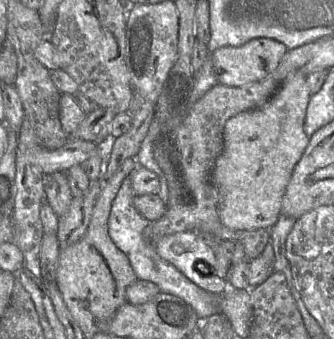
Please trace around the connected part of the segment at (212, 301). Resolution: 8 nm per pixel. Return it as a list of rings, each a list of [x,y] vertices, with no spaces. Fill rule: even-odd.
[[[128,176],[113,200],[108,219],[108,233],[114,244],[128,257],[136,277],[154,283],[161,293],[171,294],[185,301],[193,308],[201,321],[213,314],[220,313],[221,294],[213,294],[199,288],[174,265],[160,257],[155,243],[144,235],[150,222],[135,209],[133,199],[132,182]]]

